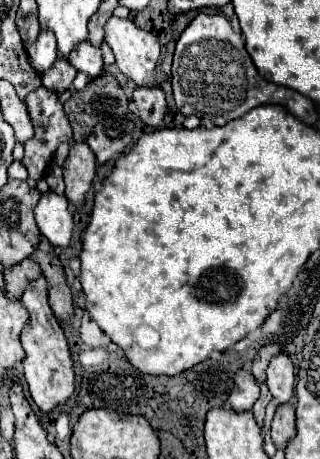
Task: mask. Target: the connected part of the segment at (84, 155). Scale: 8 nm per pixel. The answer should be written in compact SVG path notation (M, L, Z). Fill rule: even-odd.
M72 142L62 170L66 182L66 198L74 208L82 208L84 194L92 186L96 174L96 158L86 142Z

